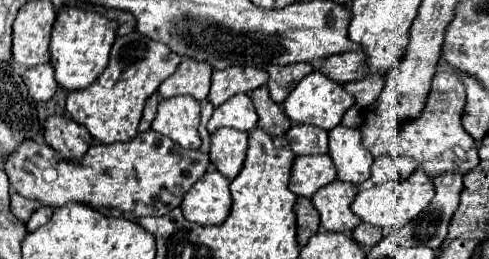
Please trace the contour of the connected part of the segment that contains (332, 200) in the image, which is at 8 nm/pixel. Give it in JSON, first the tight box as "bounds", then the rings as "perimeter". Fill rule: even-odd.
{"bounds":[310,181,360,233],"perimeter":[[[332,181],[326,187],[318,189],[310,201],[320,215],[320,227],[334,233],[352,233],[352,229],[360,223],[360,219],[356,219],[356,215],[350,211],[356,193],[358,187],[340,181]]]}

